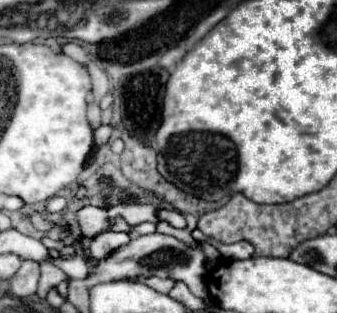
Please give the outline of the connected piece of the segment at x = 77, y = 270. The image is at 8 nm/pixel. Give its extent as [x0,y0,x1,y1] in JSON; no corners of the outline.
[53,257,89,279]

